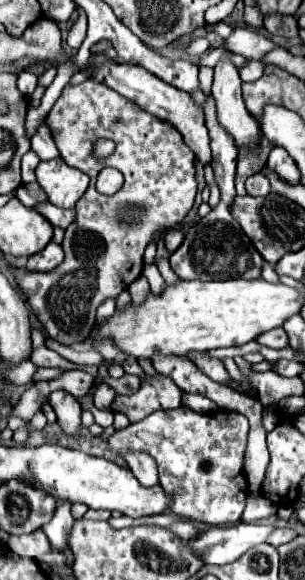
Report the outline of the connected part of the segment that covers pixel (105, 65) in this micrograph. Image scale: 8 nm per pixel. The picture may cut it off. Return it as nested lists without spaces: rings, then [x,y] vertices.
[[[99,55],[99,57],[93,57],[89,61],[89,65],[93,67],[91,75],[97,77],[99,81],[107,83],[111,89],[115,89],[117,93],[121,93],[123,97],[135,101],[139,107],[143,107],[145,111],[157,115],[159,119],[163,121],[169,121],[181,135],[183,135],[183,141],[187,143],[187,147],[197,155],[197,159],[207,165],[211,163],[211,147],[209,147],[209,133],[207,133],[207,127],[205,127],[205,117],[203,117],[203,111],[201,107],[183,91],[159,81],[155,75],[151,75],[147,69],[143,67],[131,67],[131,65],[117,65],[117,63],[111,63],[107,57]]]

